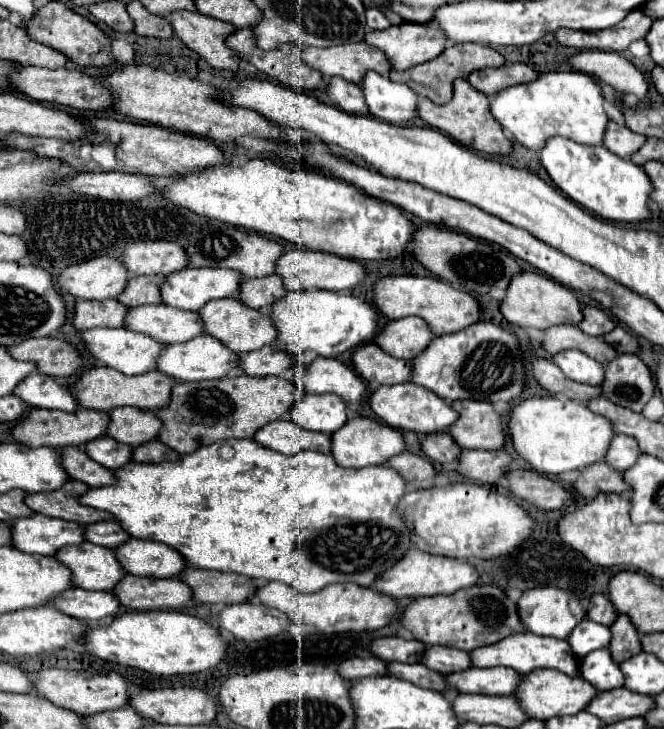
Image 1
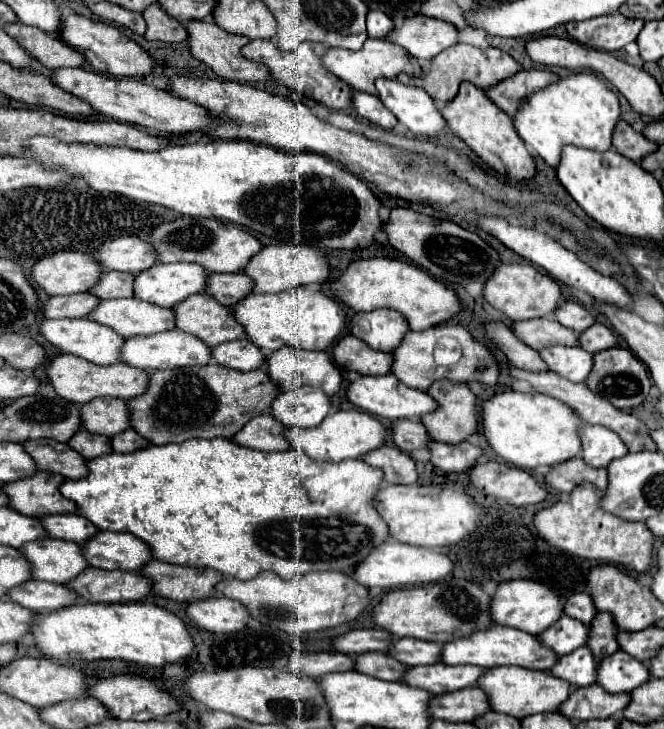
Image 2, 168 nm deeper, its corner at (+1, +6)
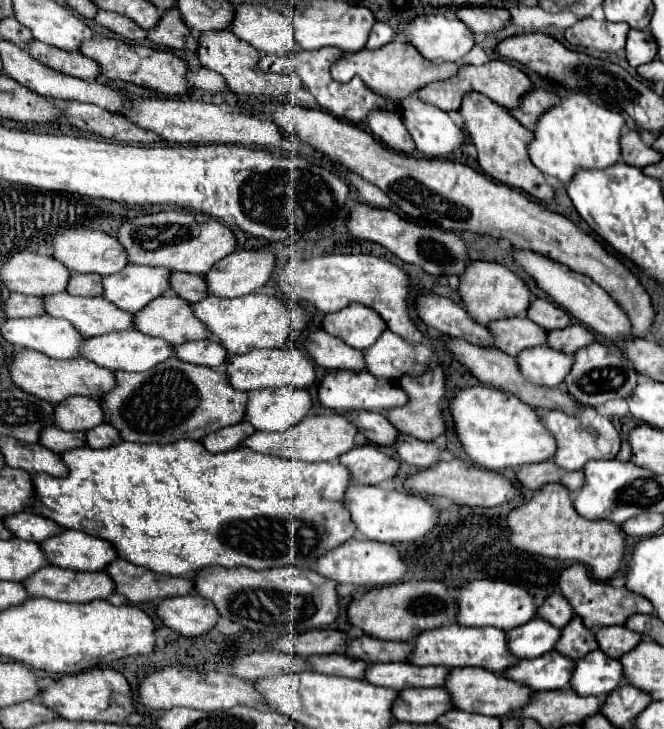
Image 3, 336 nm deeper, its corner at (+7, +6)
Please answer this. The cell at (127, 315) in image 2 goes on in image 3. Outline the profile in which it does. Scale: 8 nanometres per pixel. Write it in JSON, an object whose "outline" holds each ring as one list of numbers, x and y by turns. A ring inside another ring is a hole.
{"outline":[[56,293,44,297,44,309,52,317,72,321,72,325,86,337,134,329,134,313,116,309,116,305,104,301,104,297,72,297,68,293]]}

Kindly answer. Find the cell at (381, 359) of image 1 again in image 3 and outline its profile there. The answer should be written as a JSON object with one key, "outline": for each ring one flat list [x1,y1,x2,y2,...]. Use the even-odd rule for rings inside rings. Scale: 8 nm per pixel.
{"outline":[[316,329,308,335,306,351,324,369,366,369,362,351,352,349,350,345,346,345,338,337,332,337,330,333,324,333,322,329]]}

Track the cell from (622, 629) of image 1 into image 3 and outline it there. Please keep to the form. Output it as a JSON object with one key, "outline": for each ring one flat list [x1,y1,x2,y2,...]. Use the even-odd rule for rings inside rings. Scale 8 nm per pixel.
{"outline":[[572,617,572,621,564,627,560,641,556,643,556,651,578,661,582,657,586,657,588,653,596,651,596,635,592,629,588,629,580,617]]}

